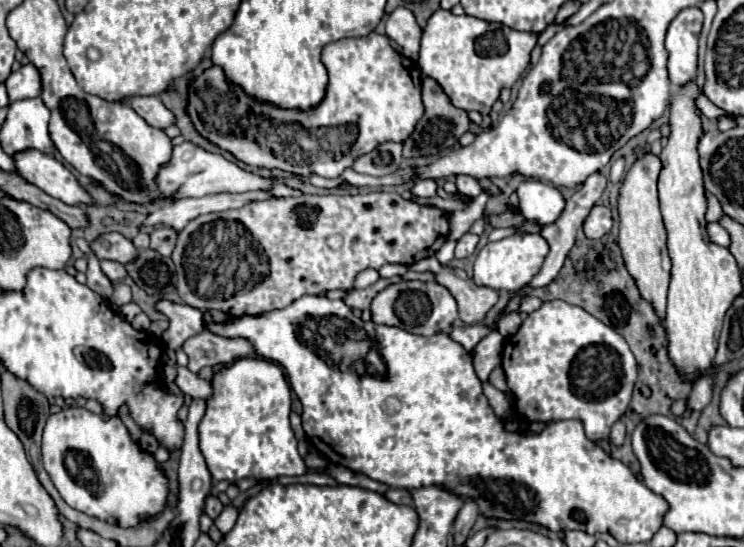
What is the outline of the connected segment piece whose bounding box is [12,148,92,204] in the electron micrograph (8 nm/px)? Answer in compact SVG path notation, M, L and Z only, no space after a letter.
M22 150L12 156L14 166L22 178L36 184L46 194L66 204L92 204L90 194L80 186L68 168L54 156L40 150Z

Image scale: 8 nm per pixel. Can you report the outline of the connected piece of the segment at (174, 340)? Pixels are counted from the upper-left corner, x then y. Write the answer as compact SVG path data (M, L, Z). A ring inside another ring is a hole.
M160 298L156 302L156 310L168 316L170 320L168 330L160 336L164 350L178 350L186 342L186 338L202 332L202 322L204 322L202 312L188 304L176 304Z

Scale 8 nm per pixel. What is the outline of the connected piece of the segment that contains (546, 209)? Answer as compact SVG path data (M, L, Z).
M526 180L516 190L520 198L520 214L540 224L550 224L564 210L562 192L556 186L538 180Z

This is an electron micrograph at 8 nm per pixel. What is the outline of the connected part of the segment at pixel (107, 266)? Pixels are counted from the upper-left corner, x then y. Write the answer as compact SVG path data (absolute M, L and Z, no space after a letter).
M102 260L102 272L112 280L112 282L120 282L128 276L126 268L120 262L110 262L110 260Z

